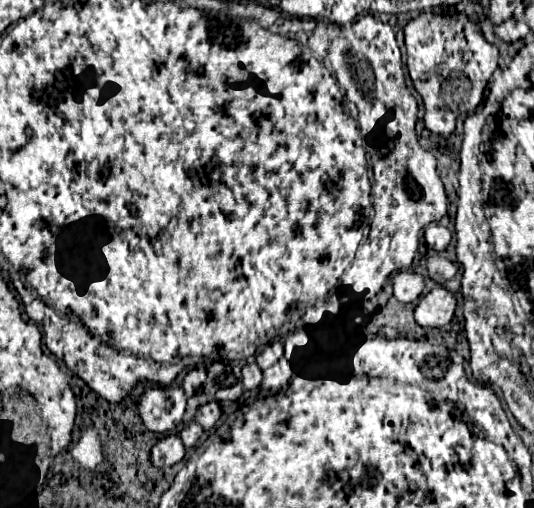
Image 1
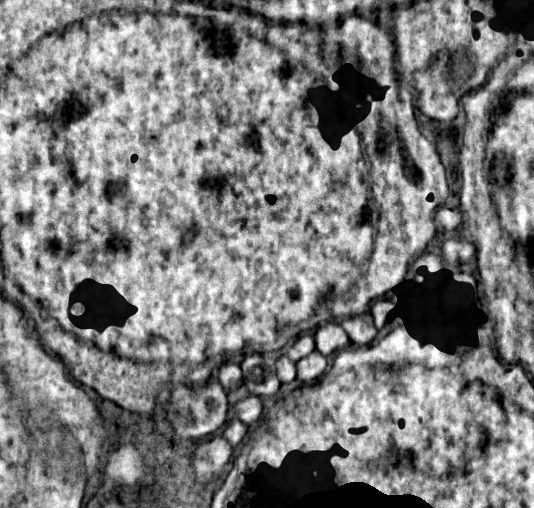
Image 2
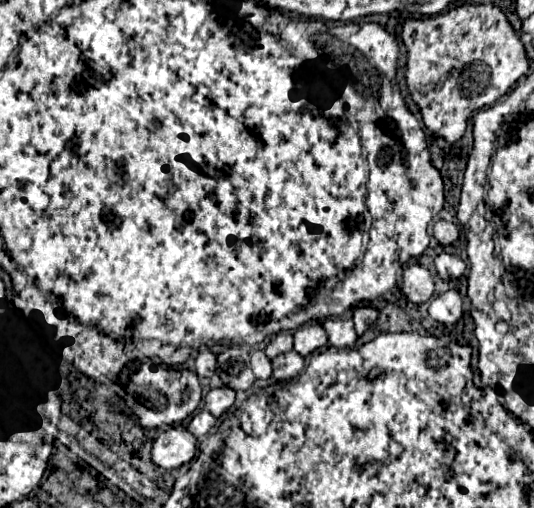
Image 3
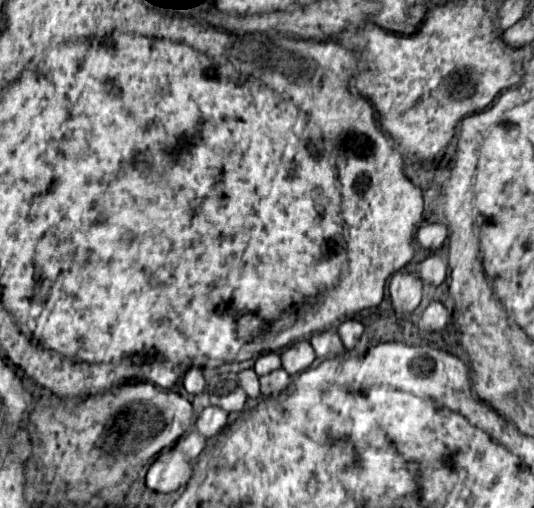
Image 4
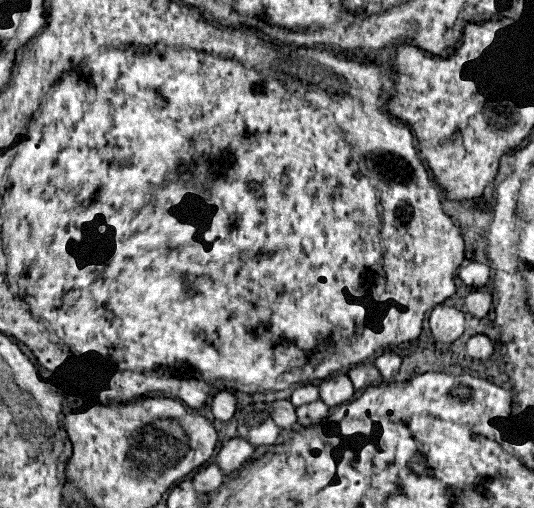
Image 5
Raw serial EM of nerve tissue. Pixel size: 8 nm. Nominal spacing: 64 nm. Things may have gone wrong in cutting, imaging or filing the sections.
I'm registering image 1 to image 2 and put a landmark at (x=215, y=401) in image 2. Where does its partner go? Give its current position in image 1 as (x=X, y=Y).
(x=176, y=401)

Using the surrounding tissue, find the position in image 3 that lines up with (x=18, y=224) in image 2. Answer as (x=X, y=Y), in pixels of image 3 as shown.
(x=13, y=189)

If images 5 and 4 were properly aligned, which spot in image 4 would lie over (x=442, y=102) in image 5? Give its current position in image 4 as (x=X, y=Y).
(x=404, y=77)

